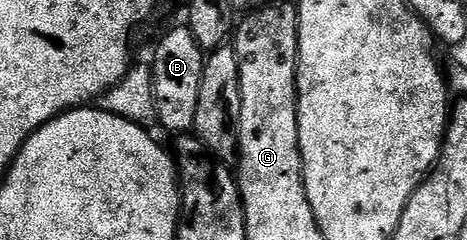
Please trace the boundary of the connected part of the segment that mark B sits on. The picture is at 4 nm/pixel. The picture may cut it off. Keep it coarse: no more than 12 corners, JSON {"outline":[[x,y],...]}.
{"outline":[[188,25],[153,50],[156,125],[195,124],[206,51]]}

